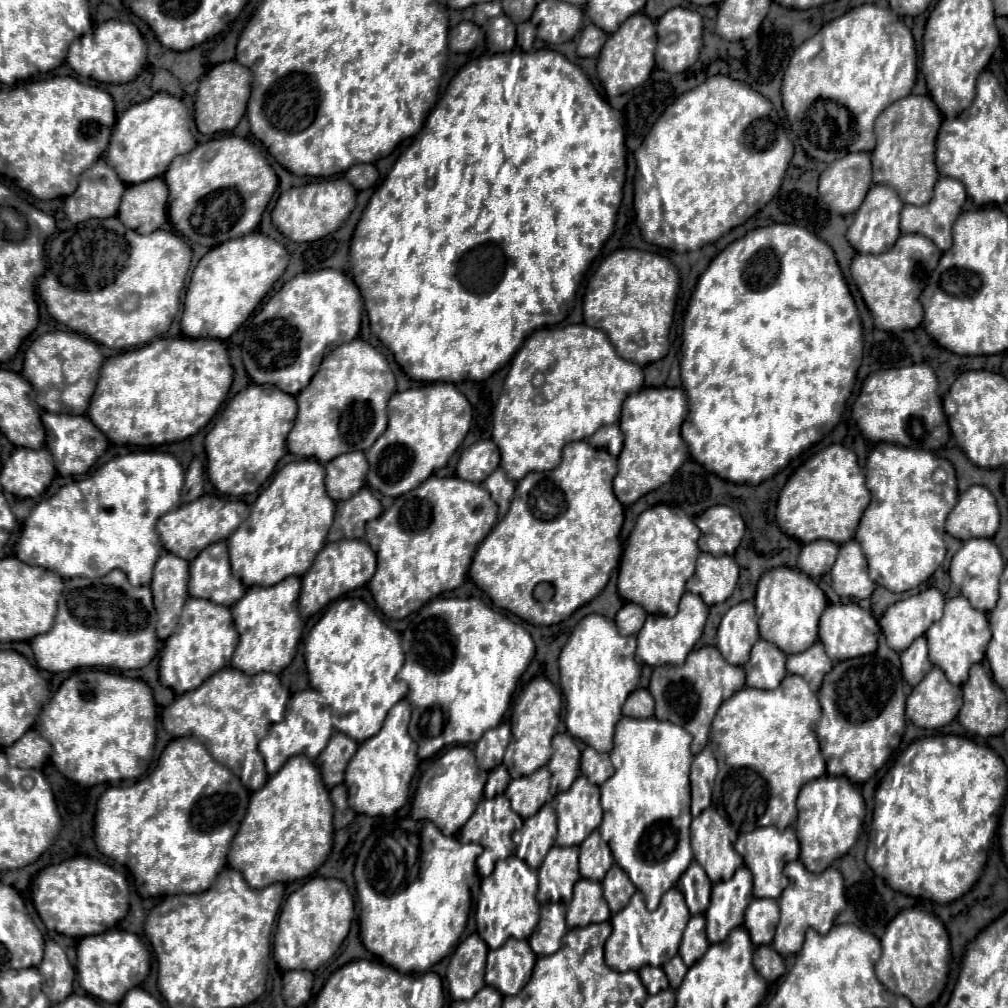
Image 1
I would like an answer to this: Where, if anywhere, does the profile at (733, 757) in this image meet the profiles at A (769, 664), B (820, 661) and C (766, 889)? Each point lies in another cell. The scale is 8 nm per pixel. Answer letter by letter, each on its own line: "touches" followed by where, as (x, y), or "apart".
A: touches (765, 688)
B: touches (803, 679)
C: touches (771, 825)

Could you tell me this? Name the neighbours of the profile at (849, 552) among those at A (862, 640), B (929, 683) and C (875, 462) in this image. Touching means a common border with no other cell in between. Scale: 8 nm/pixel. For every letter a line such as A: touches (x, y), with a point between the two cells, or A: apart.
A: touches (851, 599)
B: apart
C: touches (866, 561)

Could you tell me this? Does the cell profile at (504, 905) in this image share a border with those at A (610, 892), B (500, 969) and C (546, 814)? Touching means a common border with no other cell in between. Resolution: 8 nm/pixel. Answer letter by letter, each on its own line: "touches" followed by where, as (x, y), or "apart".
A: apart
B: touches (508, 939)
C: touches (525, 861)

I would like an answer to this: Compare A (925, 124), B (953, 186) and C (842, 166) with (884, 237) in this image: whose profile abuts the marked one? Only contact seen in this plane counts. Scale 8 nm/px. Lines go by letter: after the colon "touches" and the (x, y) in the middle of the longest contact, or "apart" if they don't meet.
A: touches (893, 189)
B: touches (899, 219)
C: touches (862, 201)

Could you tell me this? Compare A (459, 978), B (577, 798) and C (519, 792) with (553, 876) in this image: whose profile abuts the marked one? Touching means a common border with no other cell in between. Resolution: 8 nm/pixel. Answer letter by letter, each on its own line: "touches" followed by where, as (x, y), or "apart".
A: apart
B: touches (566, 846)
C: apart

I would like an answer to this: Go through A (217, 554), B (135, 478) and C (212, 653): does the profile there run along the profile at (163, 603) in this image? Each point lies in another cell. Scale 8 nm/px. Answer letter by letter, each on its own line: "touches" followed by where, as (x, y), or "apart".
A: touches (188, 580)
B: touches (153, 567)
C: touches (178, 620)

